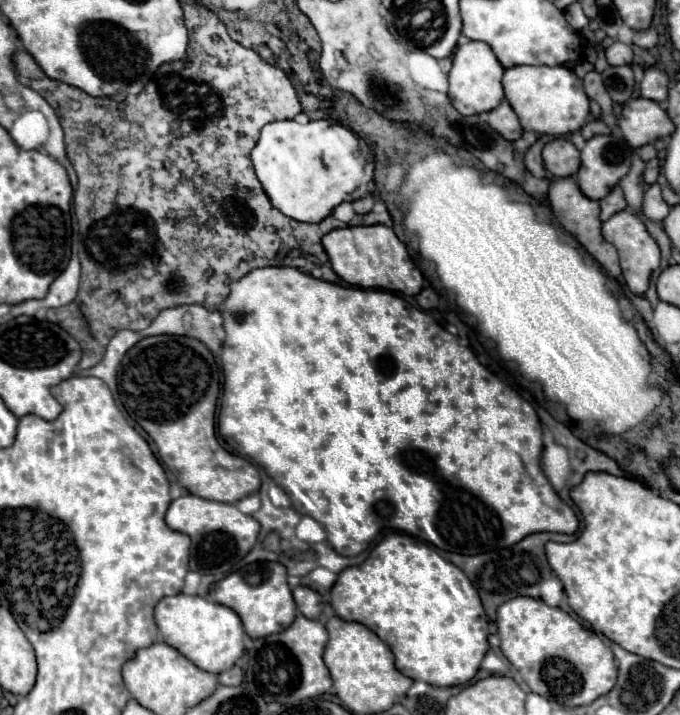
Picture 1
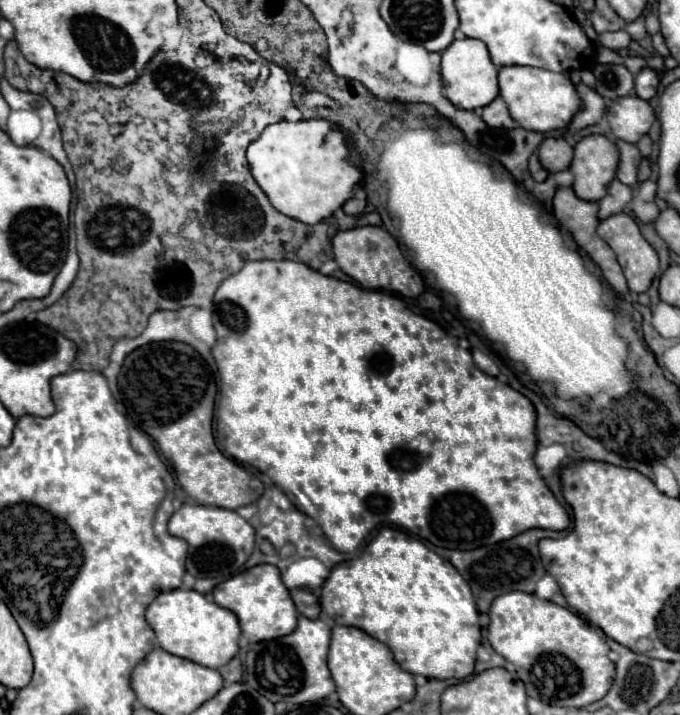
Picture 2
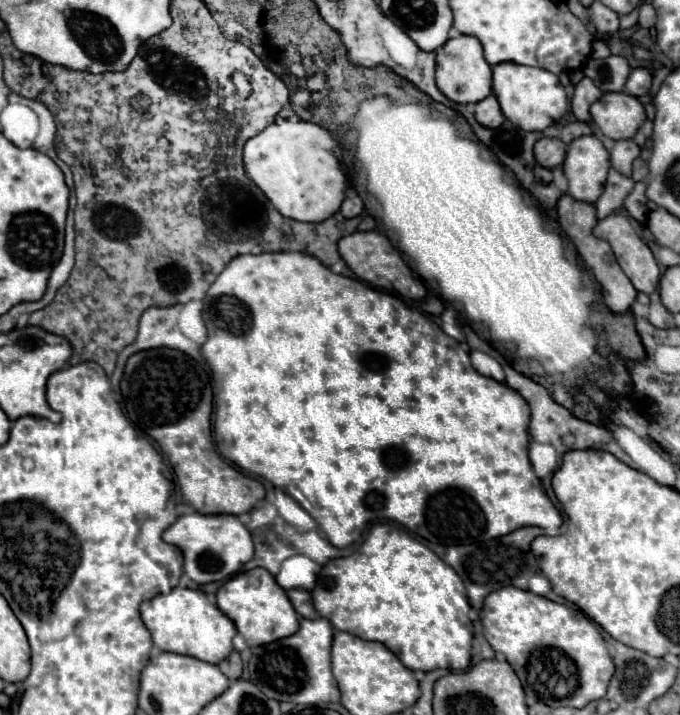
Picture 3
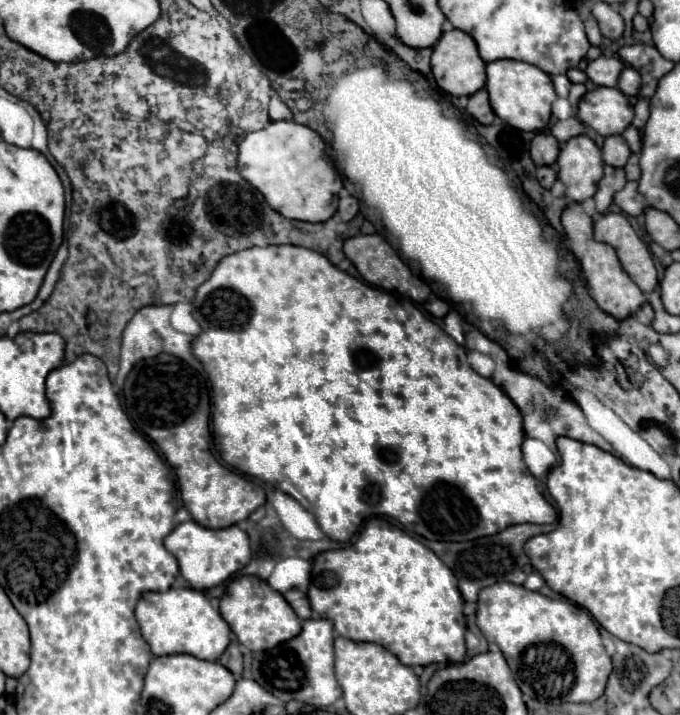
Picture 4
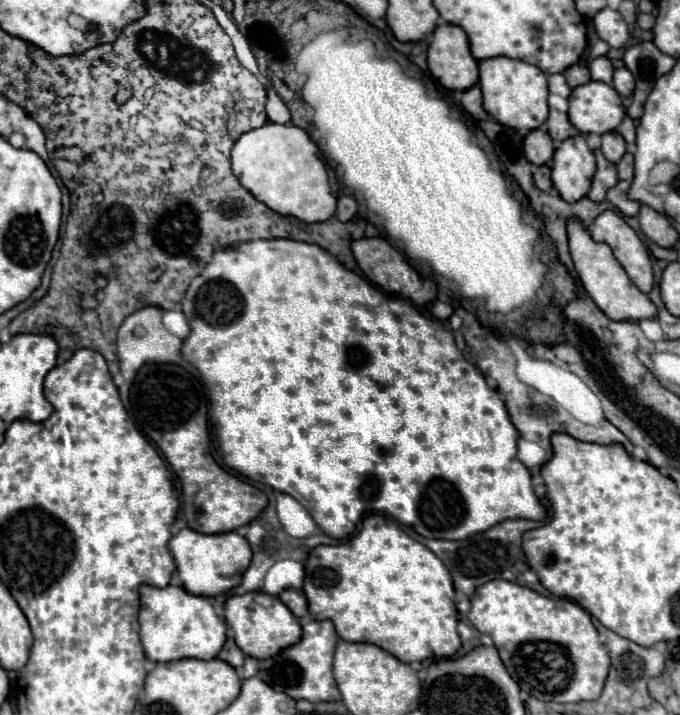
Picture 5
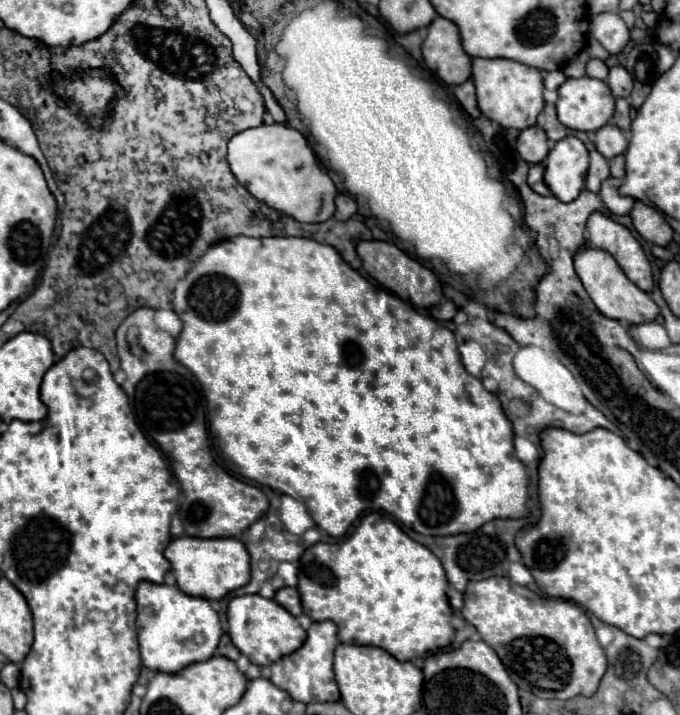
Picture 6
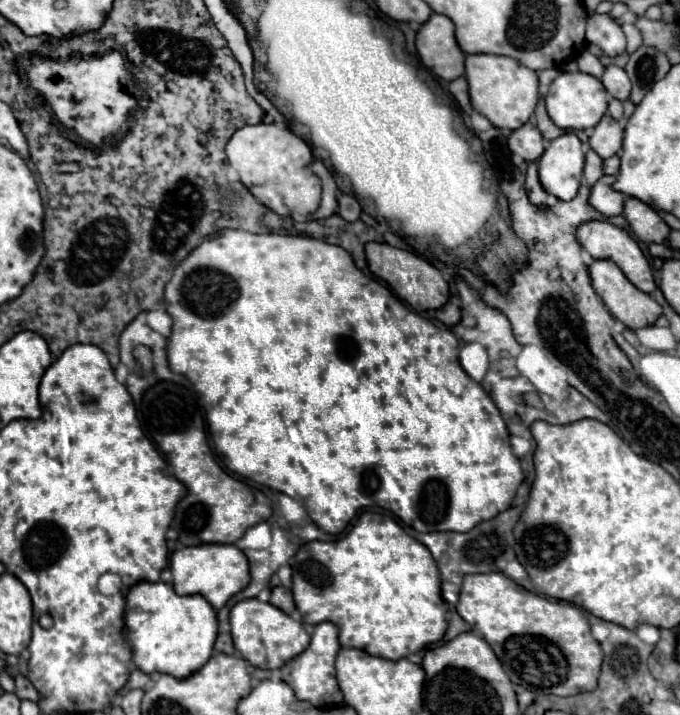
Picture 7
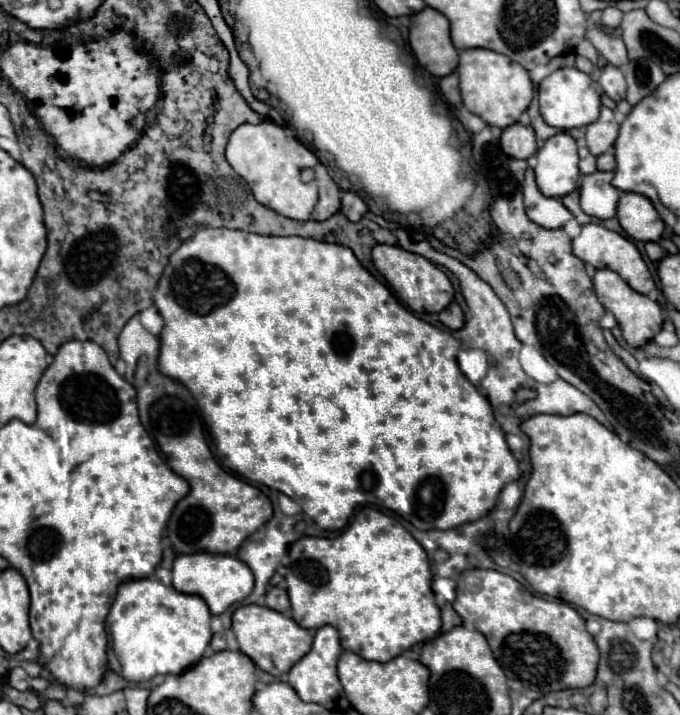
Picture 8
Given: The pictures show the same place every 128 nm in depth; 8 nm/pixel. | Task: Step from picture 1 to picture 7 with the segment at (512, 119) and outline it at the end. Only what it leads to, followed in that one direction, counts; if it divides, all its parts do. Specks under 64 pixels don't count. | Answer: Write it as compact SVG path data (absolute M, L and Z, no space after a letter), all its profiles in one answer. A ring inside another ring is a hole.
M458 78L458 80L452 80L450 86L448 86L450 94L456 98L456 102L460 104L460 108L466 112L466 114L472 114L472 104L470 104L470 98L468 98L468 84L464 78Z

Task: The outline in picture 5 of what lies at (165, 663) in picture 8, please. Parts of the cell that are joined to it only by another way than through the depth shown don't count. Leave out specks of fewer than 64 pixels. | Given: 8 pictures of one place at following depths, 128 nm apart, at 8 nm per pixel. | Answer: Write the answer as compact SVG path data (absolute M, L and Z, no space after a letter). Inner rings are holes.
M140 586L140 642L152 662L200 658L212 660L226 642L226 624L204 596L188 594L180 586Z

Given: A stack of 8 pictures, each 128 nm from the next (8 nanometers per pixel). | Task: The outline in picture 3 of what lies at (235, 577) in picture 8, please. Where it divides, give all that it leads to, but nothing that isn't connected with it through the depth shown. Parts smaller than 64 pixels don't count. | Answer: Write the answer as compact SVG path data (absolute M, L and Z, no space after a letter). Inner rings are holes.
M188 514L180 516L164 534L162 538L168 544L174 544L182 550L184 556L184 572L196 584L220 582L234 576L246 562L254 556L252 536L246 526L236 516L204 516L204 514Z

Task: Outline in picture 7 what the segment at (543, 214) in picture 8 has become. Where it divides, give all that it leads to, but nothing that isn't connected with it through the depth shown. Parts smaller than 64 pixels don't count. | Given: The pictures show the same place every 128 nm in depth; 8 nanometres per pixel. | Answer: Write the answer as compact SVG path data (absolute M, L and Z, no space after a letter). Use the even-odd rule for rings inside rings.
M532 162L528 166L528 174L526 174L526 194L528 194L528 200L538 206L538 208L544 208L550 204L550 196L546 194L546 190L540 186L540 180L538 180L538 172L536 172L536 164Z

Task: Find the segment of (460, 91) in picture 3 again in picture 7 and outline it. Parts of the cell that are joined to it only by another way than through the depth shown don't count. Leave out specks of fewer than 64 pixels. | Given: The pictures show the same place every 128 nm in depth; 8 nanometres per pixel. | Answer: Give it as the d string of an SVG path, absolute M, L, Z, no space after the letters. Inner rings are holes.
M432 14L416 34L416 50L426 68L442 80L464 74L464 52L454 40L454 24L448 16Z

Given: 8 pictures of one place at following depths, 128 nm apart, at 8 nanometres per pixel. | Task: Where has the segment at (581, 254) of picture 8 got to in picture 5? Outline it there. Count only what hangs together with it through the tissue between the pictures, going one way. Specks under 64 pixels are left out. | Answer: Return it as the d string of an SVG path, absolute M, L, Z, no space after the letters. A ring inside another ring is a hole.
M602 212L592 222L588 232L596 242L606 242L612 248L614 256L618 258L630 280L638 286L638 290L642 290L644 294L652 290L654 276L650 256L636 232L616 212Z

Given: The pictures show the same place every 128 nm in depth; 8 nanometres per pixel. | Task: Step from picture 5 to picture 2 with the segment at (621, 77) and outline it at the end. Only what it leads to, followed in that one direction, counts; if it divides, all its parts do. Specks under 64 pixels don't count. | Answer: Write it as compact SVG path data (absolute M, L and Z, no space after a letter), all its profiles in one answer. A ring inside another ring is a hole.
M644 68L636 74L634 78L634 88L636 88L636 94L644 100L650 100L654 94L656 94L656 88L658 88L658 74L652 70L652 68Z

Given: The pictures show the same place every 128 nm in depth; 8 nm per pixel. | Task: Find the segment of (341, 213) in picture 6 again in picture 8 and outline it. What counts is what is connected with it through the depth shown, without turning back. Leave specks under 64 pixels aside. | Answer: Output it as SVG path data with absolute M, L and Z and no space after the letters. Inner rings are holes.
M342 192L342 208L340 208L340 212L348 220L358 222L366 214L366 210L368 210L368 206L366 206L366 202L358 194L354 194L354 192Z

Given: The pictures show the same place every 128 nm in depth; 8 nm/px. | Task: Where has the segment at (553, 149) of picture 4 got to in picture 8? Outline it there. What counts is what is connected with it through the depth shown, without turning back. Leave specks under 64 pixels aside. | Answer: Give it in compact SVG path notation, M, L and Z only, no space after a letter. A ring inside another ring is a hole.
M512 124L512 126L504 128L502 136L500 136L500 148L506 156L522 158L522 160L536 154L538 142L536 142L536 134L534 134L532 126Z

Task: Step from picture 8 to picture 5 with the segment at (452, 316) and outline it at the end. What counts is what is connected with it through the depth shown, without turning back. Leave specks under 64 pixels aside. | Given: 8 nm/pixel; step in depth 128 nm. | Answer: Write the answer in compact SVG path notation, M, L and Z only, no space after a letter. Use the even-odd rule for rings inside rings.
M434 300L434 302L430 304L430 314L432 314L434 318L438 318L438 320L448 320L448 318L452 316L452 312L454 312L454 308L452 308L448 302Z

